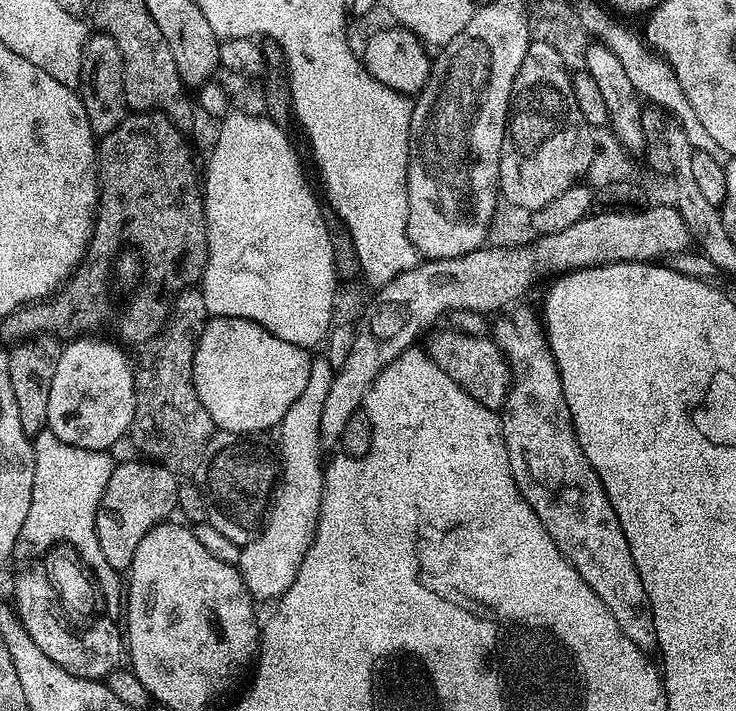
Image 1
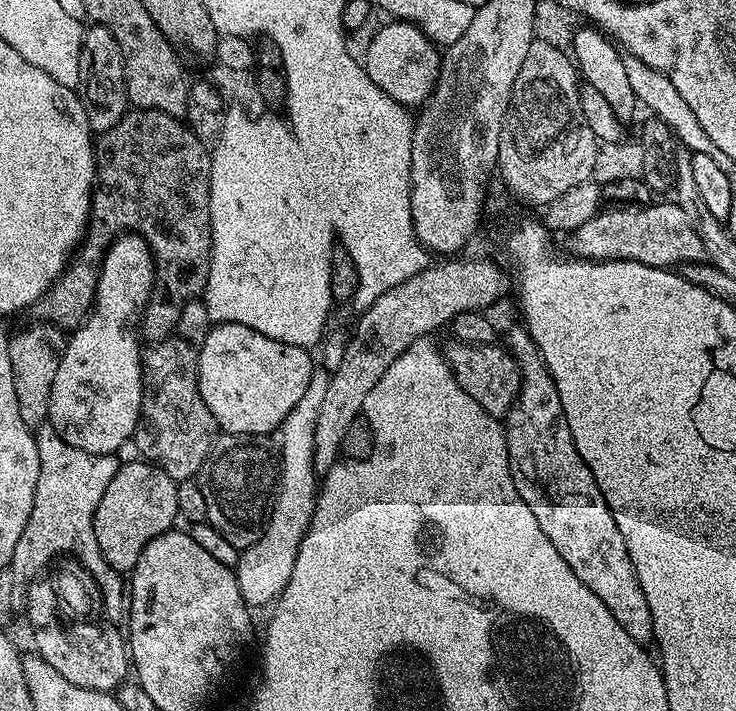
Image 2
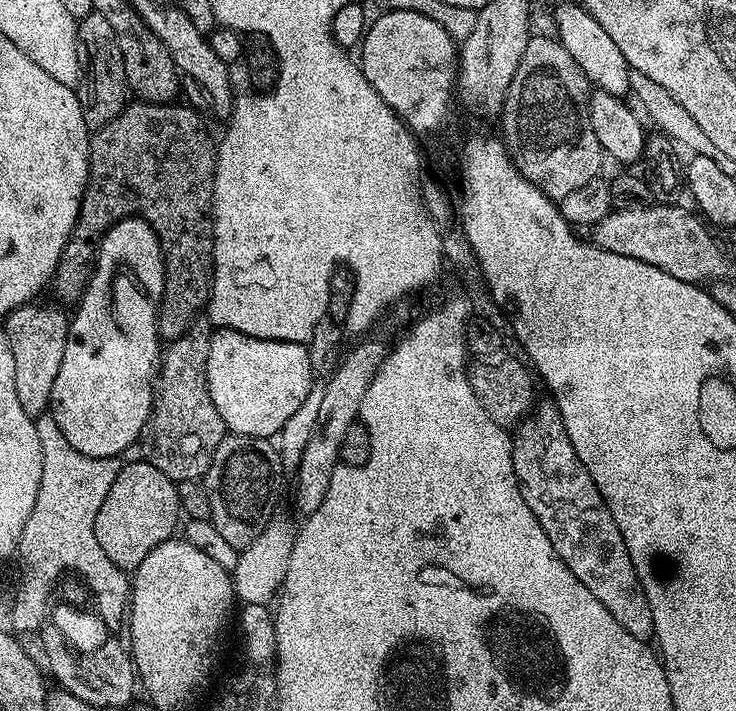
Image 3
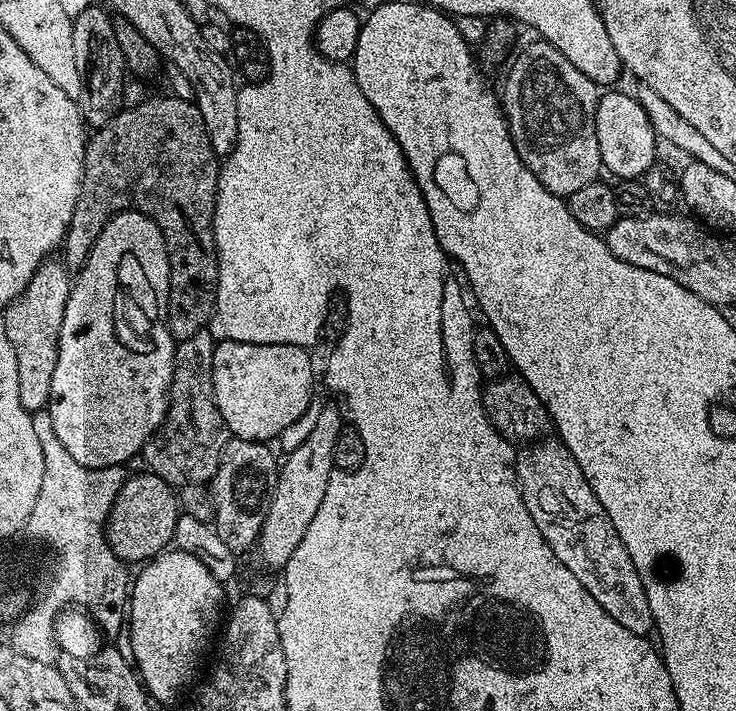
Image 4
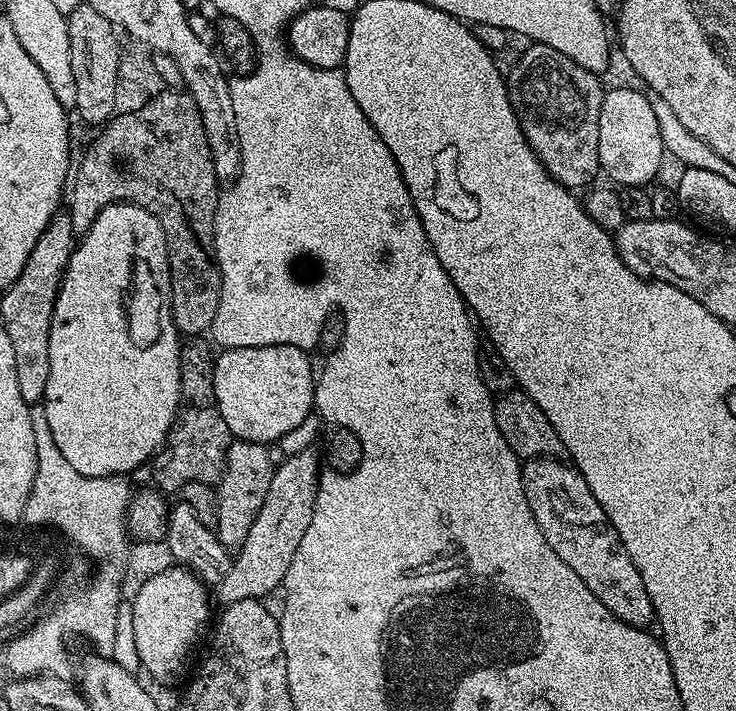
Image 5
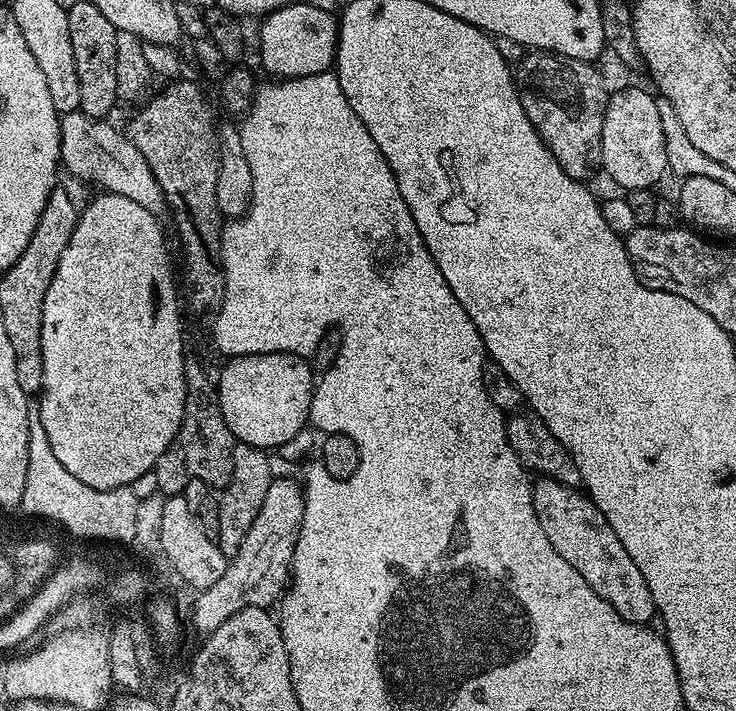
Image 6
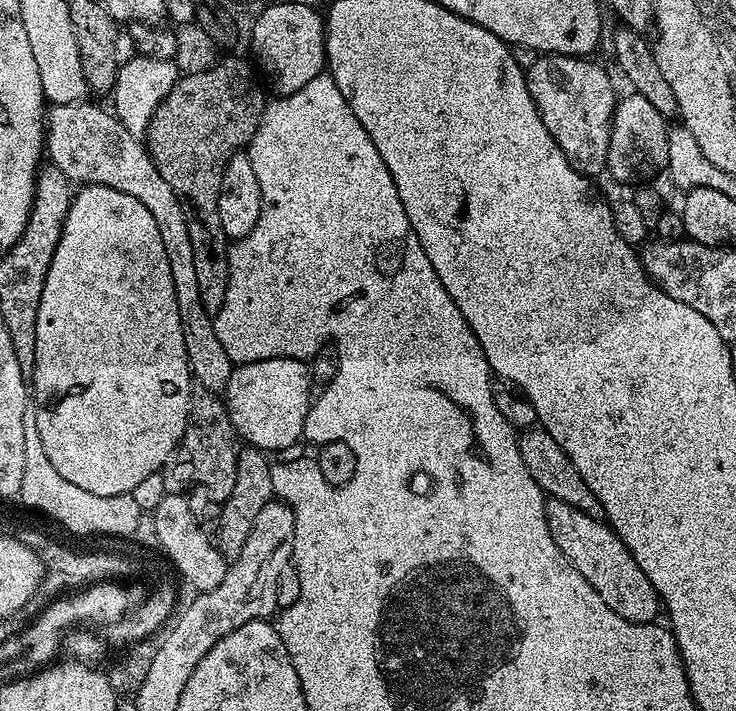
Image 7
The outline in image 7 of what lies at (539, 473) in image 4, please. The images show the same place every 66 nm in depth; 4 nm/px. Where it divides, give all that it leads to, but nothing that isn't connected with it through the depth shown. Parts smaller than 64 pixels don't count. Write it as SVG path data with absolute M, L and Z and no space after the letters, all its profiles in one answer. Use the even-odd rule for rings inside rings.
M549 499L544 505L546 522L550 526L550 538L562 550L562 554L598 590L598 598L622 618L639 624L651 624L661 615L662 601L659 594L650 586L650 578L642 574L642 566L634 562L630 550L618 538L609 524L603 519L586 514L561 500Z

